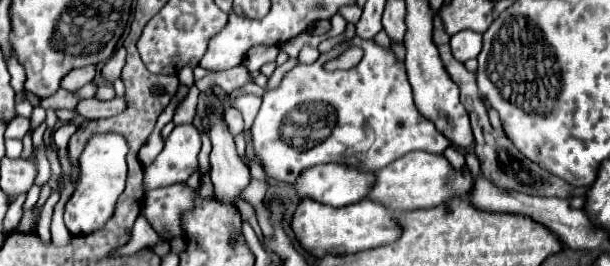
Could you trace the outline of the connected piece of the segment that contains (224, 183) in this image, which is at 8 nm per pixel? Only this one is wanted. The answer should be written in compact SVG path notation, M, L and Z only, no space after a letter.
M207 109L207 113L211 117L211 181L215 185L215 199L221 203L237 205L237 201L241 201L241 193L251 183L251 173L249 167L239 159L233 135L229 133L223 117L213 113L213 109Z

